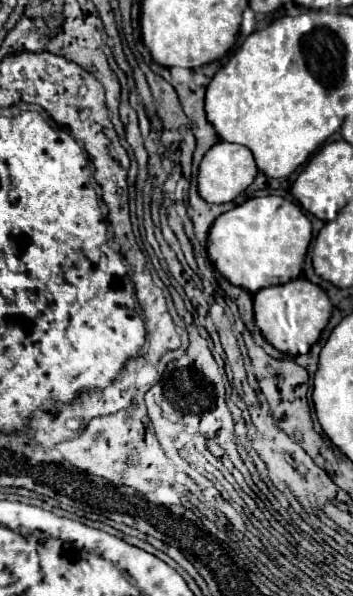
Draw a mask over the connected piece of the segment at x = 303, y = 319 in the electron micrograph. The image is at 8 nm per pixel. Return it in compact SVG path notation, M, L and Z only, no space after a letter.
M295 279L285 285L267 287L255 293L255 321L263 337L285 355L302 355L310 351L321 331L331 319L331 301L327 293L307 279Z

